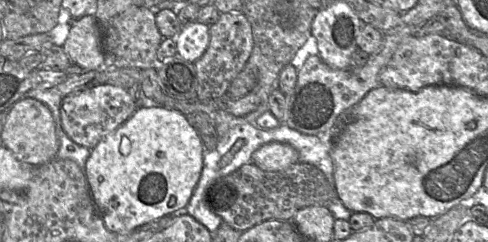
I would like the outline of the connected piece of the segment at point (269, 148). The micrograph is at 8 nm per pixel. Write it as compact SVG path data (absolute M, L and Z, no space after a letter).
M271 142L259 147L251 162L264 171L280 171L299 161L298 151L291 145Z

